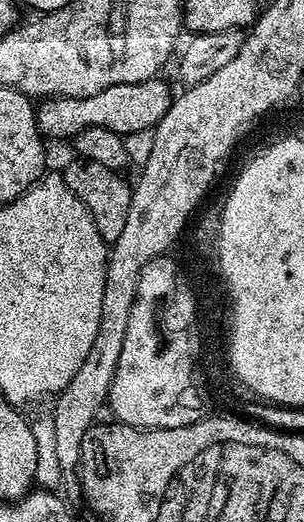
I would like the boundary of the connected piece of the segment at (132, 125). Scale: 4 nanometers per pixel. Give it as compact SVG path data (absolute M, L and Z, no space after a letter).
M149 77L140 83L120 83L96 95L87 97L47 97L37 106L38 130L43 138L66 137L73 139L78 132L87 127L104 127L123 135L132 131L153 129L164 119L172 100L172 92L158 77Z

